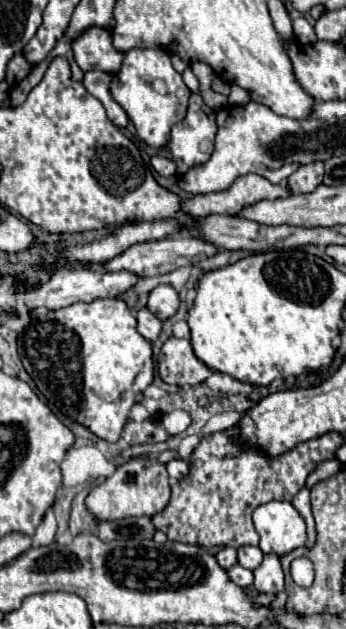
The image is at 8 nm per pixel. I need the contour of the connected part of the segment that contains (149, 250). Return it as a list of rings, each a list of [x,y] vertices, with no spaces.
[[[178,235],[178,237],[168,237],[168,239],[160,239],[160,241],[146,241],[146,243],[134,243],[130,245],[124,253],[116,255],[114,259],[110,261],[104,261],[100,263],[100,267],[104,271],[130,271],[130,273],[136,273],[138,277],[152,277],[152,275],[160,275],[160,273],[168,273],[168,271],[174,271],[178,267],[190,267],[190,265],[196,265],[200,263],[202,259],[208,259],[216,253],[216,247],[202,241],[200,237],[184,237],[184,235]]]

